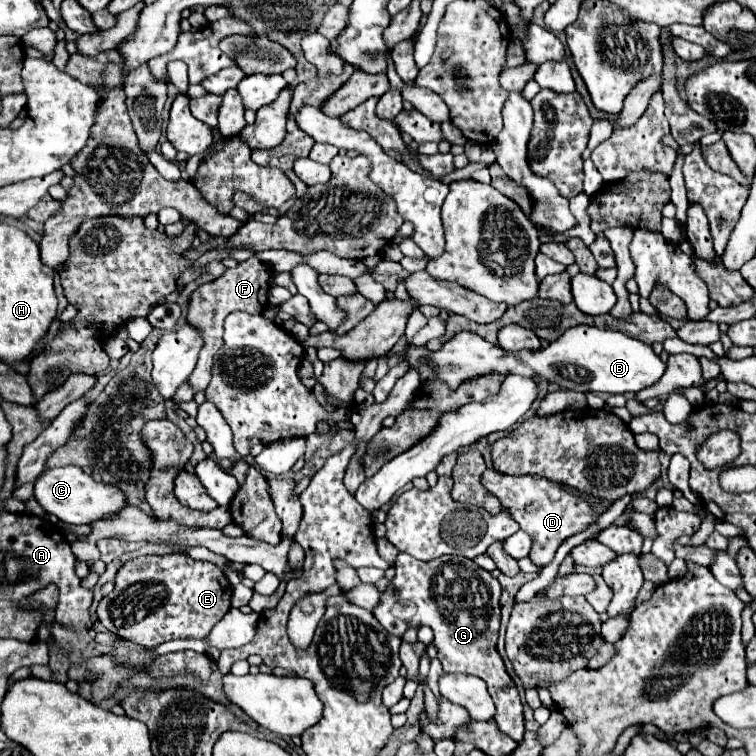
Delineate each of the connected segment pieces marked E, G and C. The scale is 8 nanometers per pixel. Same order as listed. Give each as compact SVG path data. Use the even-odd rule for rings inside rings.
M167 554L167 556L137 556L121 566L117 572L115 590L101 598L97 606L97 620L119 638L131 640L133 644L145 648L157 648L163 642L175 638L205 638L211 628L229 612L231 608L233 586L225 574L211 562L191 560L185 554Z
M401 552L395 560L395 578L383 590L383 602L373 610L379 624L393 636L403 636L411 626L429 626L435 632L439 660L445 672L473 674L485 680L487 690L495 702L495 724L511 736L517 744L523 742L523 704L515 682L505 670L505 664L495 648L499 632L499 582L487 572L479 570L473 560L459 556L443 556L431 562L419 562Z
M77 466L49 468L47 472L43 472L35 480L33 496L45 508L45 512L57 516L65 524L93 524L97 520L105 520L119 514L127 506L127 496L119 486L97 482Z

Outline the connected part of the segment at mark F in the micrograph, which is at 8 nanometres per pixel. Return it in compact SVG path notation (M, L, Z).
M249 258L247 262L237 264L231 270L225 270L225 274L213 282L201 284L199 288L193 290L189 296L189 308L187 308L187 322L193 324L203 332L205 346L199 352L197 366L189 378L189 382L197 390L205 390L209 380L211 380L211 368L213 368L213 356L215 352L223 346L223 320L235 310L243 310L249 314L259 314L267 306L267 292L269 292L269 278L273 276L273 270L269 264L261 262L259 258Z

